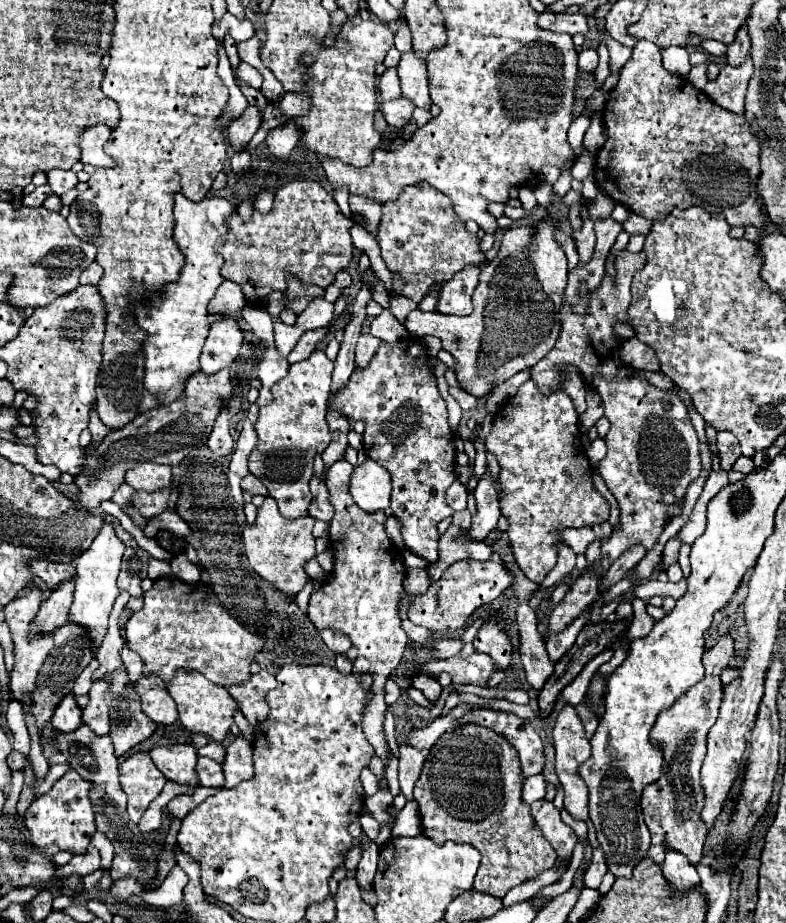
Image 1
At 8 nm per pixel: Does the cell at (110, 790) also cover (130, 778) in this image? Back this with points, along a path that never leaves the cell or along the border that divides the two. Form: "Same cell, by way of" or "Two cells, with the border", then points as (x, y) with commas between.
Two cells, with the border (118, 764), (121, 789), (123, 789), (123, 791), (127, 794), (128, 797), (127, 813), (129, 819), (138, 824)

